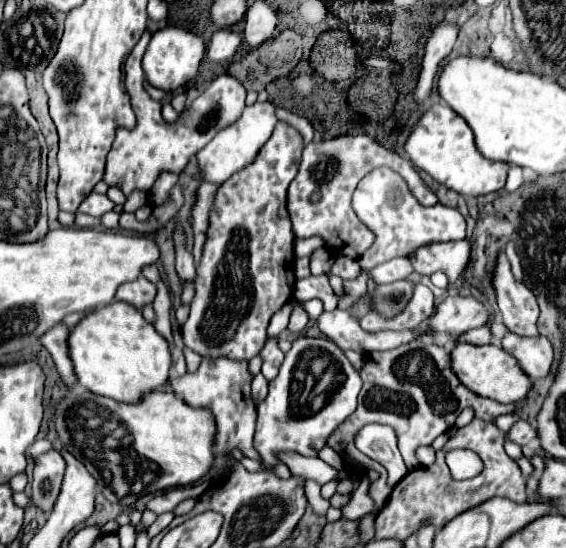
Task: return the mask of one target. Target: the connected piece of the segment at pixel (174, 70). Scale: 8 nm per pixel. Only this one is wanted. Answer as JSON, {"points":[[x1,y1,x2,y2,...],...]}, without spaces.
{"points":[[167,25,153,33,151,43,143,55,143,71,149,85,163,91,173,91,197,75,203,55,205,55,205,43,199,35,175,25]]}

